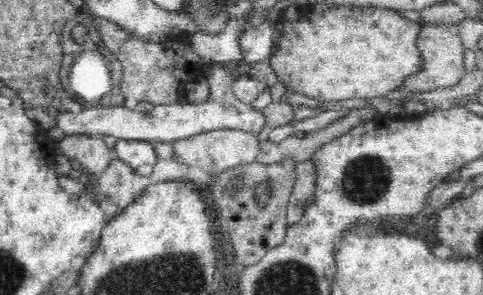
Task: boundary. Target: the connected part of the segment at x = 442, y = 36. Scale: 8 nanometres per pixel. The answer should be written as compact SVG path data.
M426 25L421 27L416 45L422 52L422 58L424 58L422 69L414 75L408 75L400 89L418 93L441 87L450 87L460 83L460 79L463 79L467 74L466 68L464 68L465 49L460 34L448 31L445 26Z

